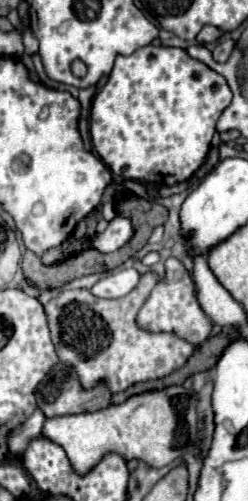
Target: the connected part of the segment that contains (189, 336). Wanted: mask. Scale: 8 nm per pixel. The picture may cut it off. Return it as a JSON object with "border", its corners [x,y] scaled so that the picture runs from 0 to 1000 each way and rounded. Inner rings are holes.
{"border":[[[710,515],[669,519],[669,551],[653,563],[621,571],[621,579],[556,619],[548,647],[565,647],[573,659],[597,663],[685,663],[734,679],[758,679],[782,691],[806,691],[847,671],[855,639],[815,623],[782,587],[782,563],[726,519]]]}

